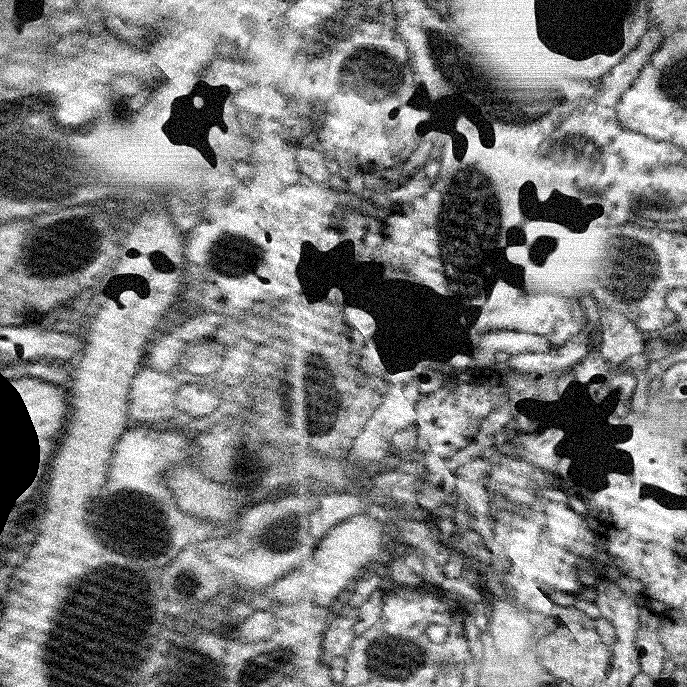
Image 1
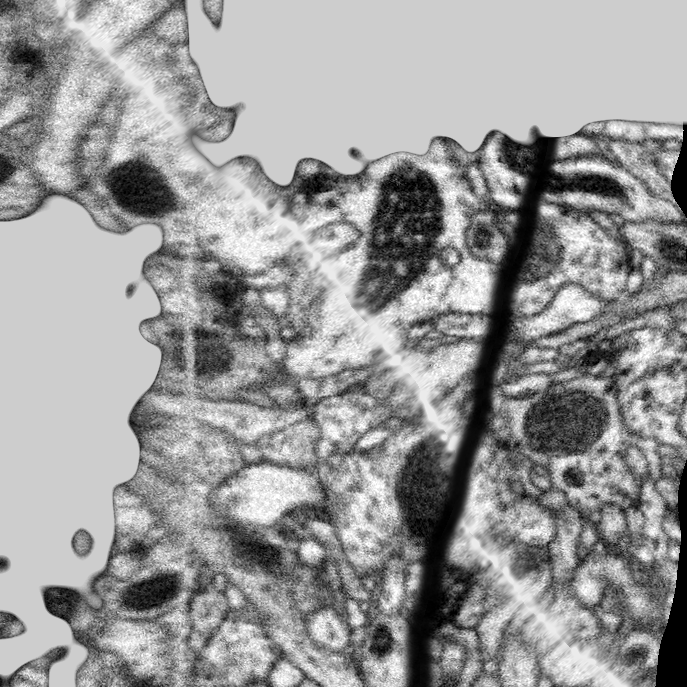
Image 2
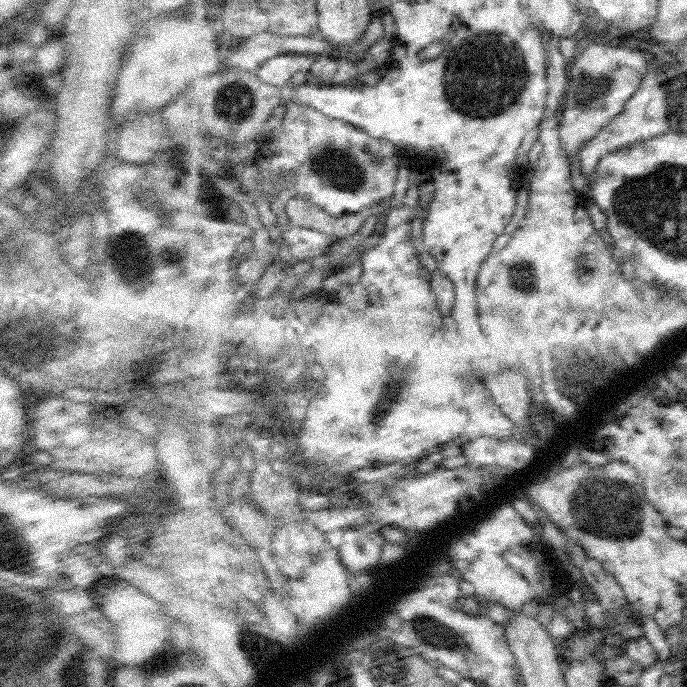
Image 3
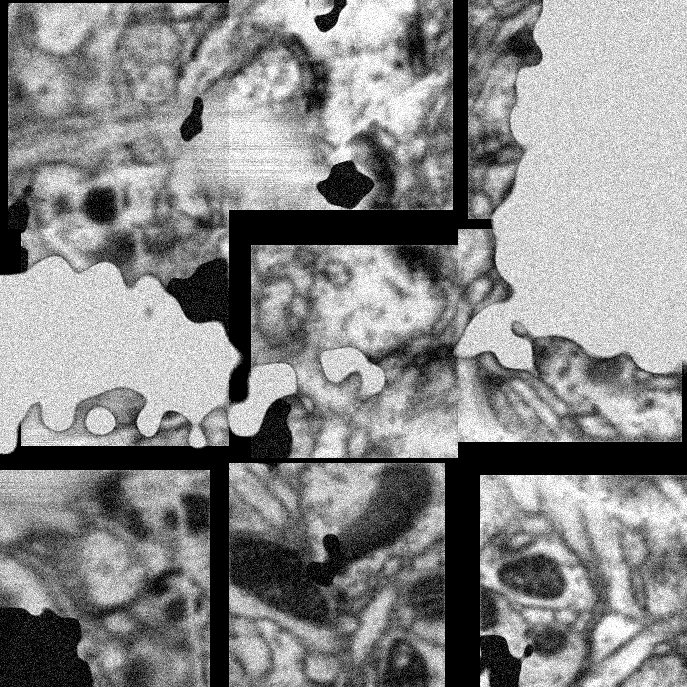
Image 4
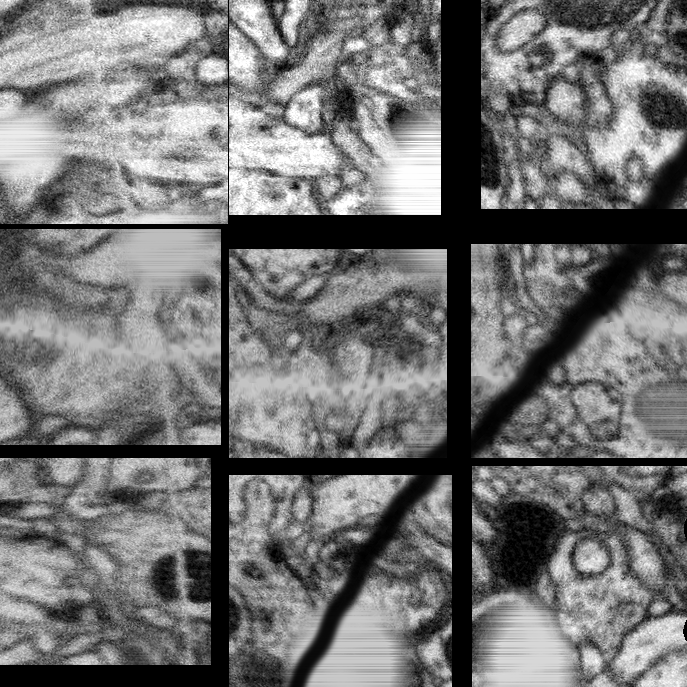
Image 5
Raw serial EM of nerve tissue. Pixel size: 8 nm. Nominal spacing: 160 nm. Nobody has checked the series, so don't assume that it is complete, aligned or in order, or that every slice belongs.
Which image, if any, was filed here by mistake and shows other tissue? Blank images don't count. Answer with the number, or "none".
none

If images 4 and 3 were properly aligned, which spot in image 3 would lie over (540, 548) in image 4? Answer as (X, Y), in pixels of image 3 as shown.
(472, 620)

